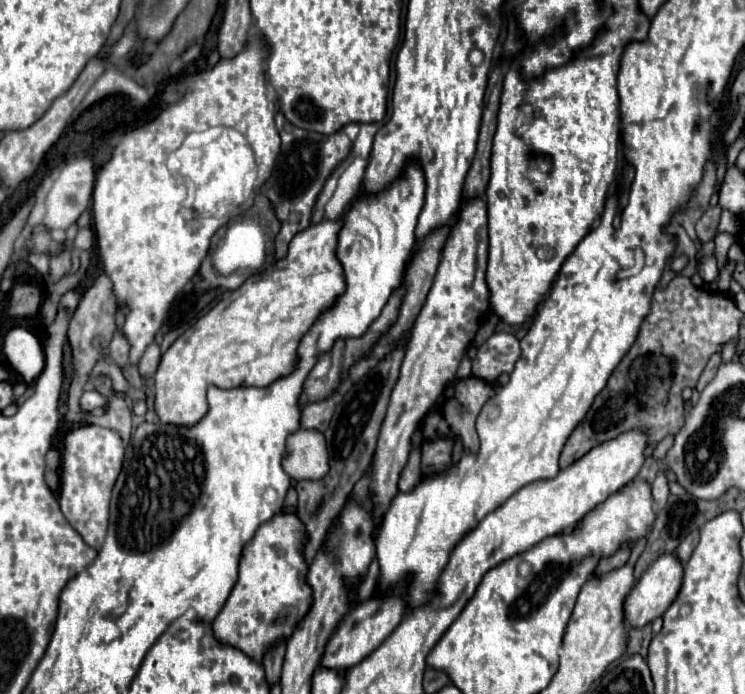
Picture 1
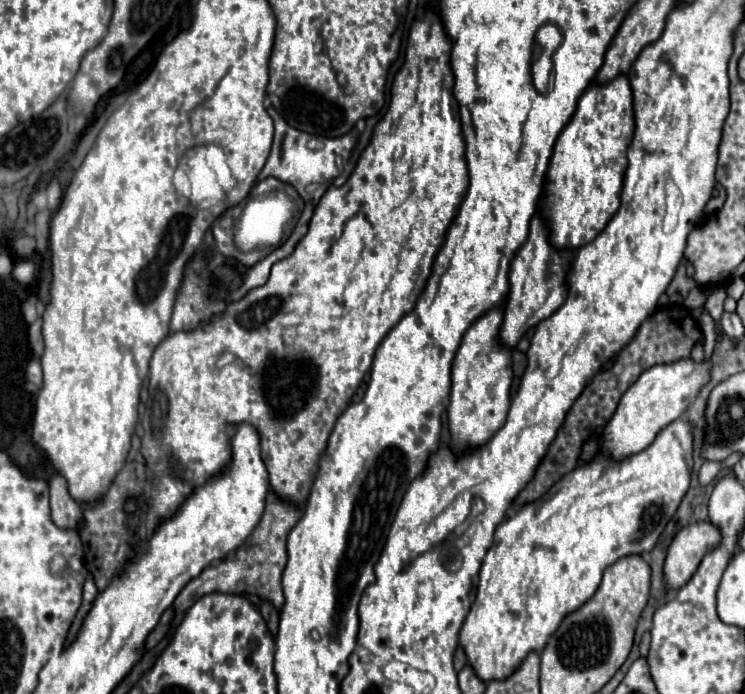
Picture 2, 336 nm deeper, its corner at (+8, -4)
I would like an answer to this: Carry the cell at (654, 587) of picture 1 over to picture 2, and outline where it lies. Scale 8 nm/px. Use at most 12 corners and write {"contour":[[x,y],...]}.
{"contour":[[708,522],[682,528],[664,560],[666,590],[682,588],[720,532]]}

